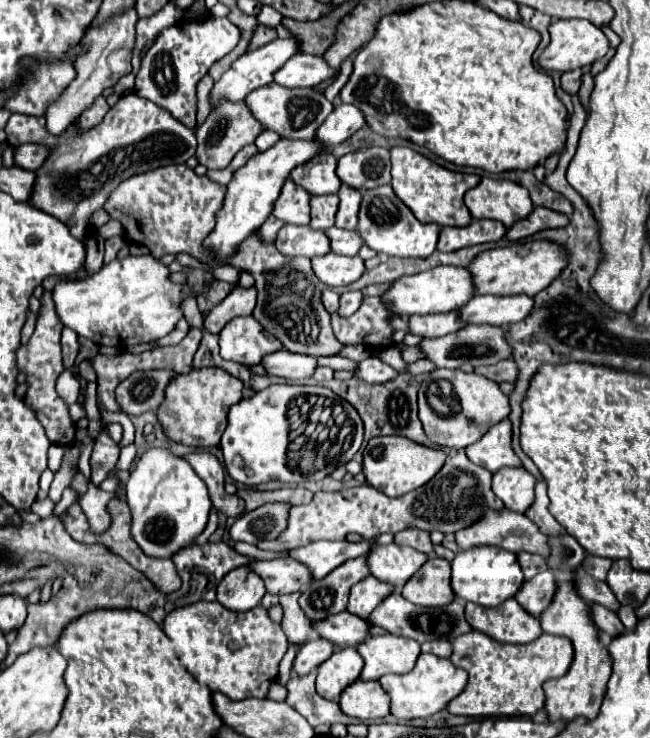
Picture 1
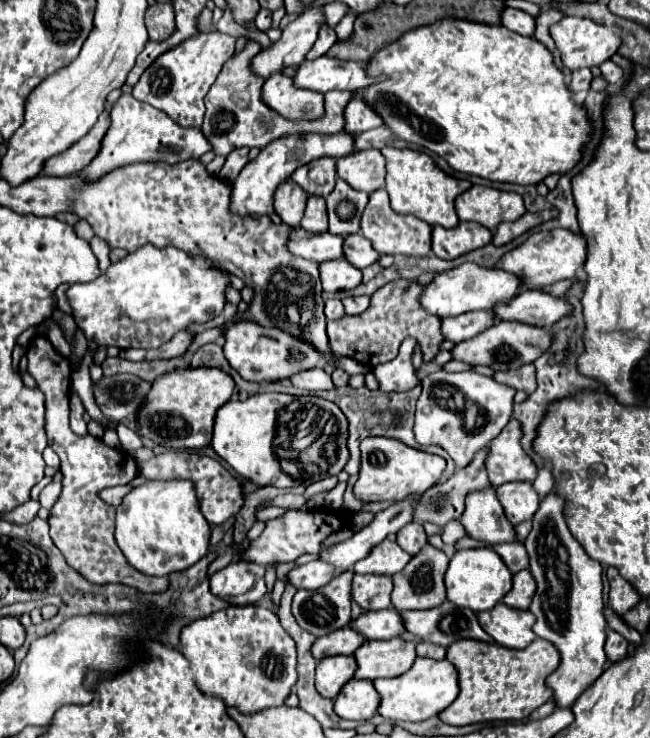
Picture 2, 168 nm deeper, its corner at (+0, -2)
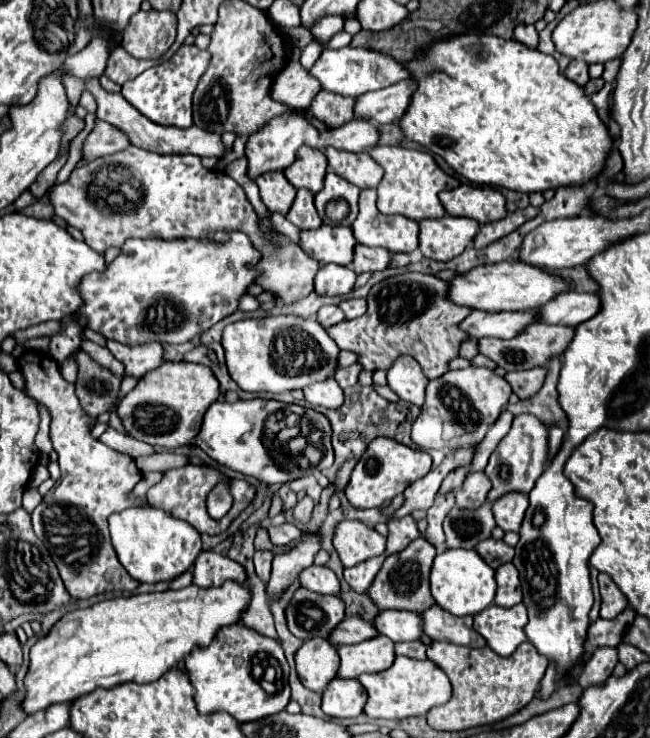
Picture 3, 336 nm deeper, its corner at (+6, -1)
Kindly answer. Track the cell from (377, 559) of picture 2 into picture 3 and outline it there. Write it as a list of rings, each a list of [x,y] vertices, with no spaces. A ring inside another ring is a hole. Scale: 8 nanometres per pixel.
[[[346,519],[336,525],[332,545],[344,567],[352,567],[370,557],[382,555],[386,551],[386,537],[362,521]]]

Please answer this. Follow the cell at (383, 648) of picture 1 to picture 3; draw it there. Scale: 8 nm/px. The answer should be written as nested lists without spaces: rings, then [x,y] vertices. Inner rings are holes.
[[[384,635],[356,645],[338,645],[336,651],[340,655],[338,677],[342,679],[354,679],[362,673],[378,673],[394,663],[394,643]]]

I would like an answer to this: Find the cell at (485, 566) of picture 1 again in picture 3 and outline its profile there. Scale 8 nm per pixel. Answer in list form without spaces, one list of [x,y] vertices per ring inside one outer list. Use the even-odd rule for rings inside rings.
[[[446,549],[434,559],[430,573],[430,589],[436,605],[440,605],[444,611],[454,613],[456,617],[476,615],[494,601],[496,593],[494,569],[488,567],[474,549]]]

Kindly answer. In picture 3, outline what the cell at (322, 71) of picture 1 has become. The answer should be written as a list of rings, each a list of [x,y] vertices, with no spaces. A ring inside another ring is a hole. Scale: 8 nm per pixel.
[[[362,47],[326,49],[318,59],[318,63],[310,69],[310,73],[322,83],[322,89],[350,97],[360,97],[368,91],[378,91],[410,77],[410,71],[402,63],[398,63],[392,55],[378,53],[372,49],[362,49]]]

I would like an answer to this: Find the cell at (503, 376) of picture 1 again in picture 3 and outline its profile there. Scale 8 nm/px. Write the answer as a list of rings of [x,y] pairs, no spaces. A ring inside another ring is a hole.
[[[534,367],[530,371],[512,371],[506,375],[506,381],[512,385],[512,391],[520,399],[528,399],[542,389],[546,373],[548,373],[546,367]]]

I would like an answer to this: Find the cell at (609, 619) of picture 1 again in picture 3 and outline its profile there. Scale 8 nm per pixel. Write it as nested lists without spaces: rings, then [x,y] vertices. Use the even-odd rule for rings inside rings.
[[[614,647],[596,649],[592,653],[590,661],[584,663],[584,669],[578,677],[578,685],[582,685],[582,689],[594,687],[594,685],[604,685],[606,679],[612,675],[616,663],[618,663],[618,651]]]

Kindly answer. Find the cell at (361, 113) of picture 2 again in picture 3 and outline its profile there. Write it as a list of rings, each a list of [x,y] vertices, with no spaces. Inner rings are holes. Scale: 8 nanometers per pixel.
[[[404,79],[386,89],[370,91],[358,99],[356,117],[368,119],[376,125],[390,125],[406,113],[416,89],[416,79]]]

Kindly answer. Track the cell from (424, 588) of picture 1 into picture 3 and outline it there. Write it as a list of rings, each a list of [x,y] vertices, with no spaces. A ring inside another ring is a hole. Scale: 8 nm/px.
[[[418,537],[416,541],[412,541],[400,553],[388,555],[374,579],[374,585],[370,585],[368,597],[374,601],[374,605],[380,611],[386,611],[386,609],[406,609],[414,613],[426,611],[428,607],[434,605],[434,599],[430,597],[430,581],[428,581],[434,557],[436,557],[436,549],[424,537]]]

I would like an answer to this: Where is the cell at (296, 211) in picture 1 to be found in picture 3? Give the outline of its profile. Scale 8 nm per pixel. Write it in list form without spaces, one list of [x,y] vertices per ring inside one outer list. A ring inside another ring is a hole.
[[[270,171],[270,173],[262,173],[256,179],[256,185],[260,187],[260,199],[262,203],[274,211],[274,213],[288,213],[294,197],[296,197],[296,189],[288,183],[288,179],[284,177],[282,171]]]

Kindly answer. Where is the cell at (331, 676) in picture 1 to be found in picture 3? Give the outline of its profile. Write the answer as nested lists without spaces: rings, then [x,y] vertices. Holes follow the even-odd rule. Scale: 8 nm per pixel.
[[[322,637],[304,641],[302,647],[296,651],[294,659],[302,685],[316,693],[324,693],[326,685],[336,677],[340,665],[336,647]]]

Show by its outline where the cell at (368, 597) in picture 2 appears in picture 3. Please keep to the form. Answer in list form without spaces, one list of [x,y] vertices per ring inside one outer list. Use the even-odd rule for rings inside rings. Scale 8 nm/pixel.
[[[380,555],[380,557],[372,557],[372,559],[366,559],[354,567],[348,567],[344,569],[344,579],[348,581],[348,585],[358,591],[358,593],[366,593],[368,591],[368,585],[372,585],[376,573],[380,571],[382,563],[384,563],[386,555]]]

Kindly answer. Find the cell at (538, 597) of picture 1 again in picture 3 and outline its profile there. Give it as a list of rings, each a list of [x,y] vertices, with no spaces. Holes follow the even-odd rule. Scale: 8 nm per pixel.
[[[504,563],[496,569],[496,599],[494,603],[500,607],[514,607],[522,601],[522,589],[520,589],[520,577],[512,563]]]

